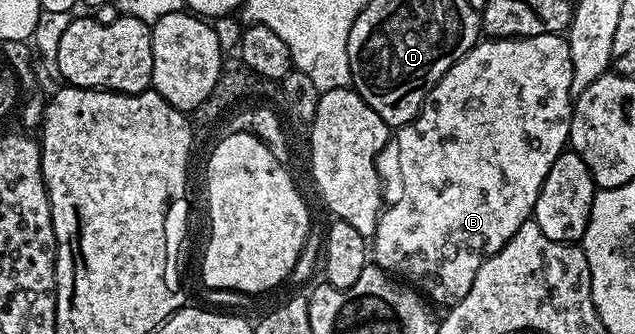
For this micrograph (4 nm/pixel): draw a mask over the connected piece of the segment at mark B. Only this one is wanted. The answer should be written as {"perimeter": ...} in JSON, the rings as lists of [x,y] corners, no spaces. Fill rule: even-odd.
{"perimeter":[[[563,34],[539,35],[529,39],[489,38],[477,42],[454,65],[450,65],[450,69],[437,81],[434,89],[430,89],[424,108],[416,114],[415,119],[395,132],[394,147],[396,143],[396,159],[400,162],[400,196],[393,201],[392,207],[390,203],[381,210],[376,231],[370,236],[370,255],[375,266],[393,277],[399,277],[405,284],[415,285],[433,304],[441,303],[441,308],[447,309],[462,301],[462,297],[470,293],[470,285],[474,285],[474,277],[485,258],[498,253],[502,245],[506,245],[506,241],[510,241],[510,237],[518,233],[522,224],[533,218],[542,181],[546,181],[546,173],[550,173],[550,165],[554,165],[560,152],[569,146],[573,106],[572,62],[568,41]]]}

